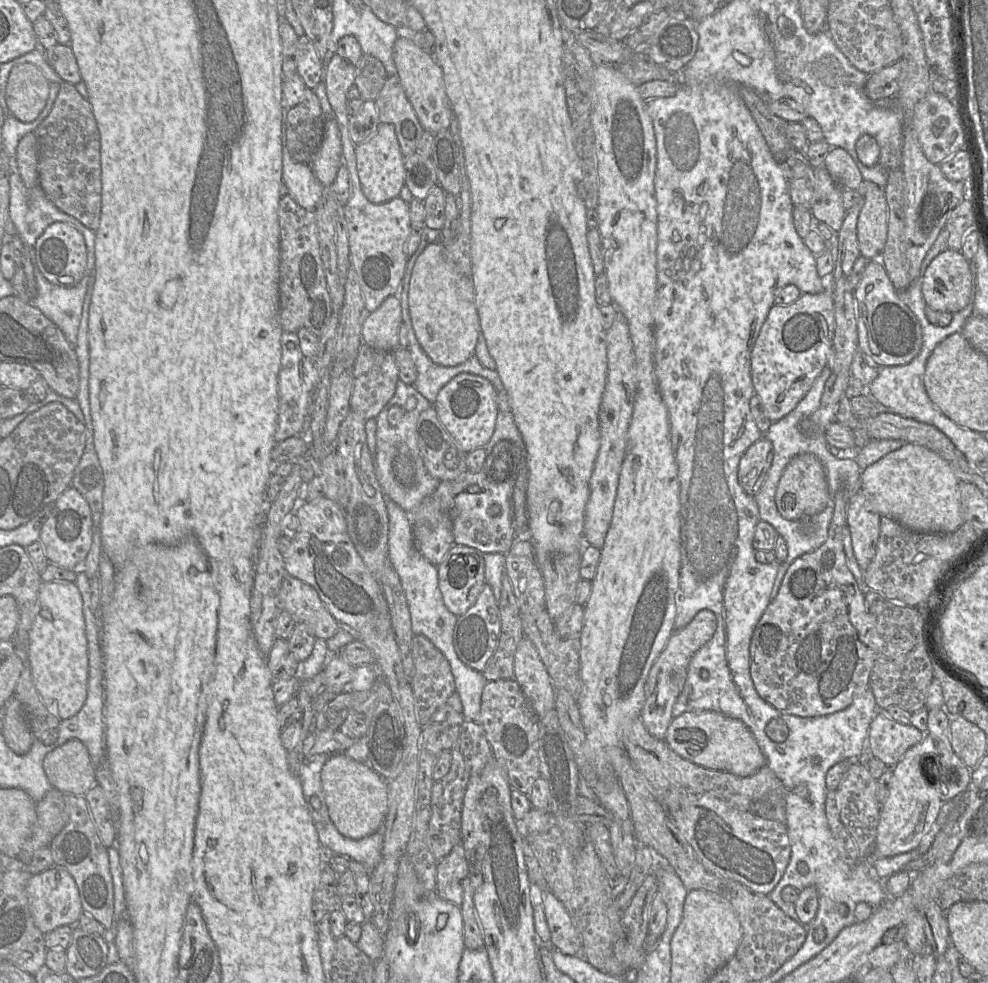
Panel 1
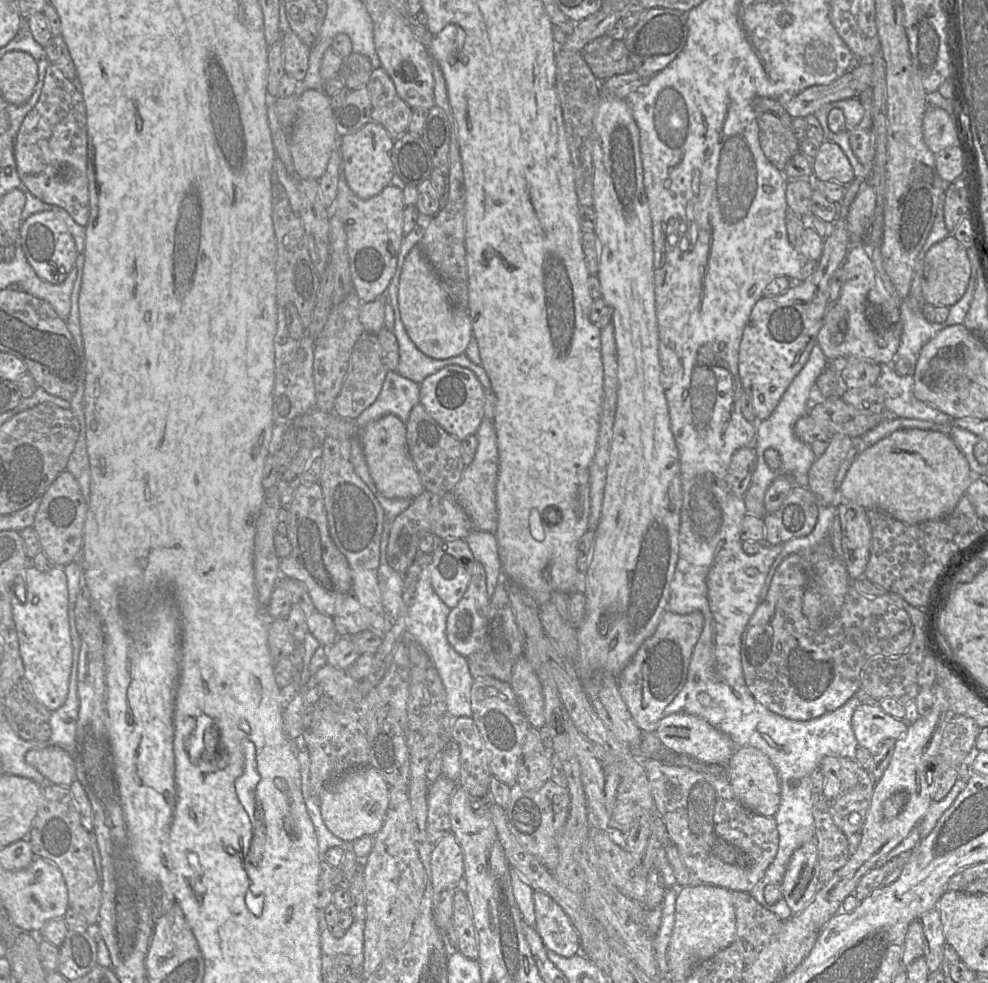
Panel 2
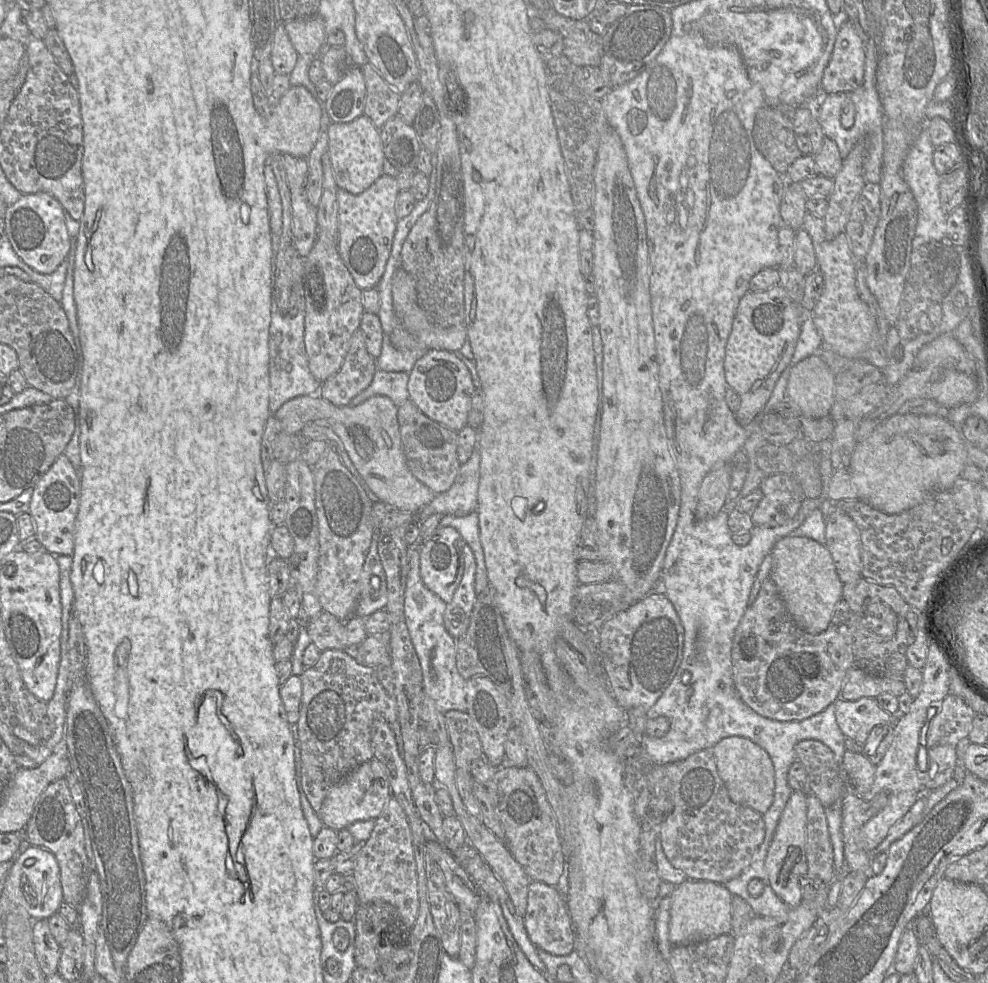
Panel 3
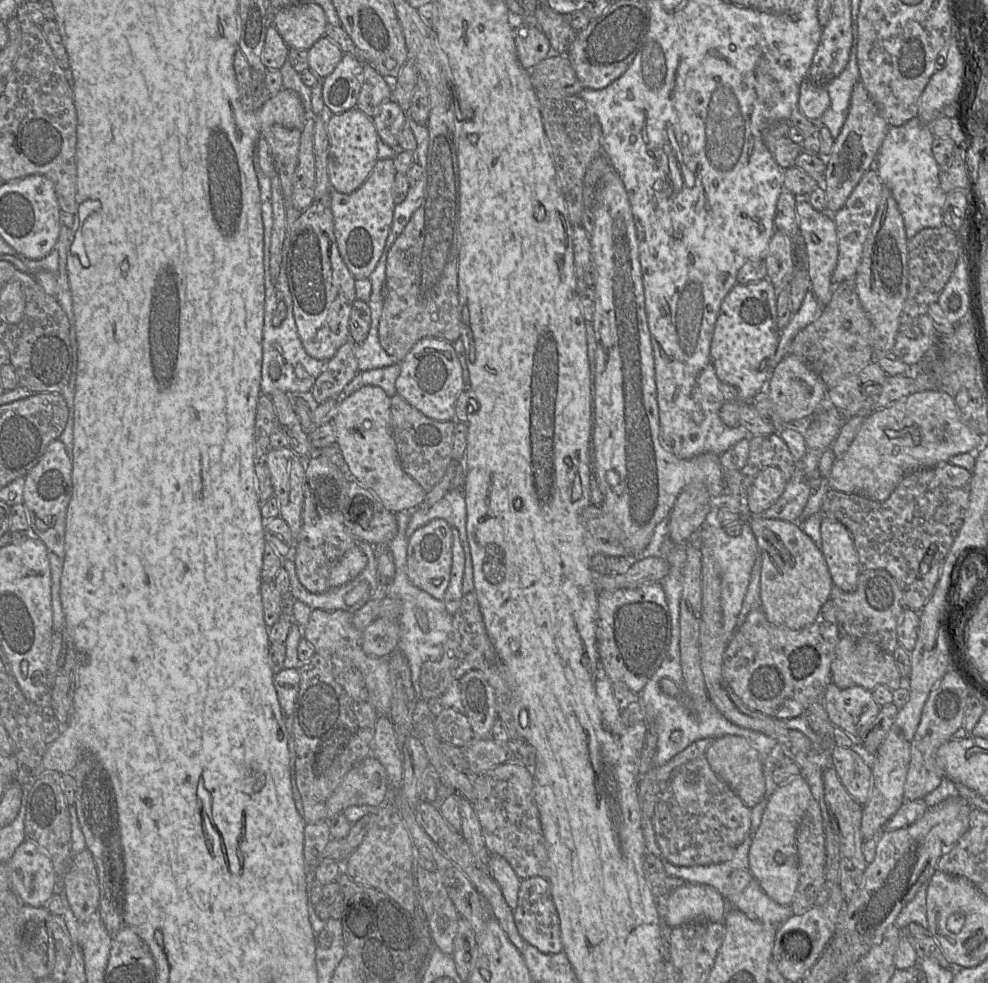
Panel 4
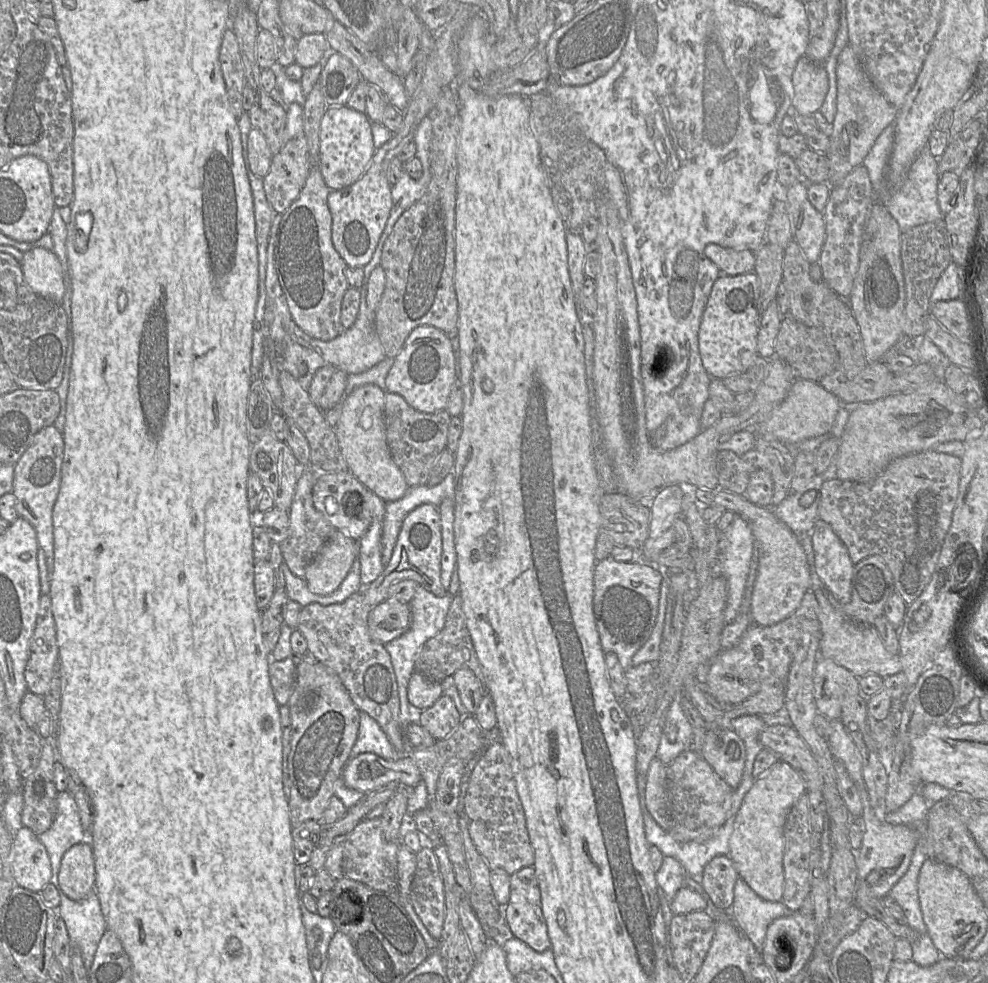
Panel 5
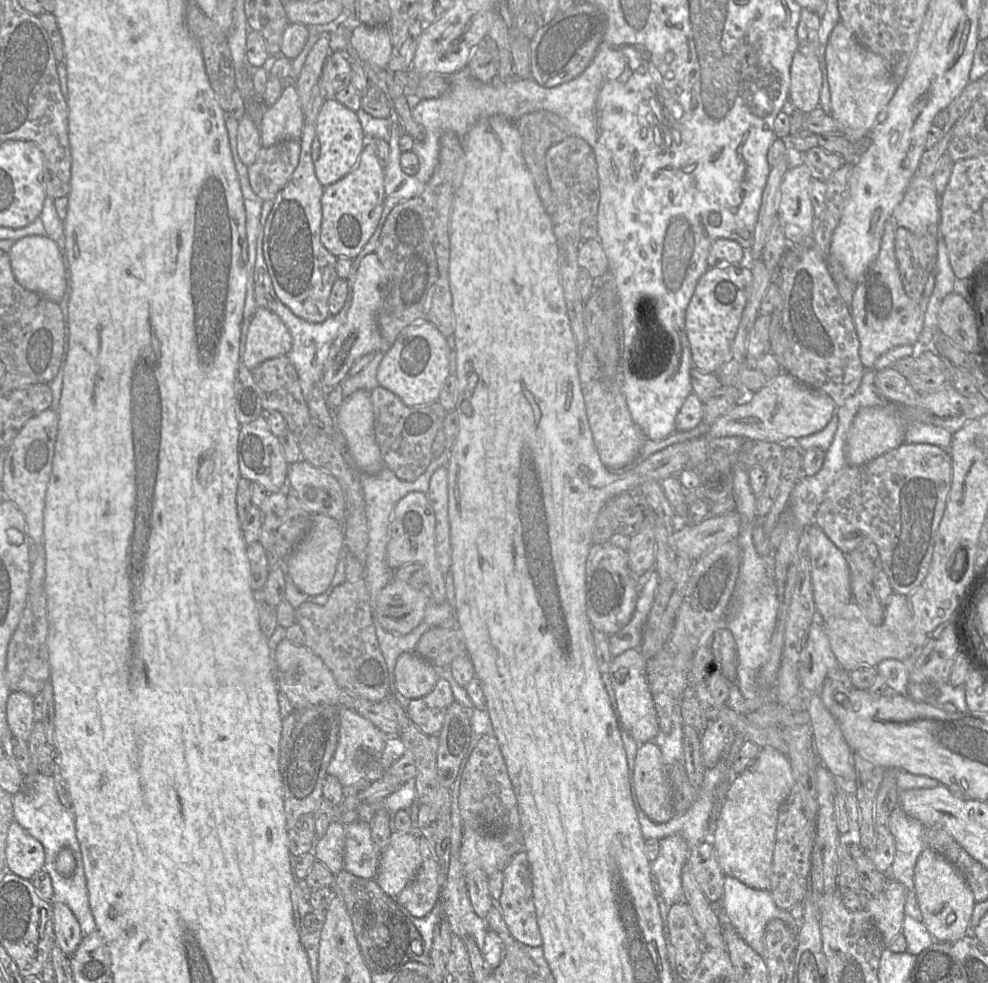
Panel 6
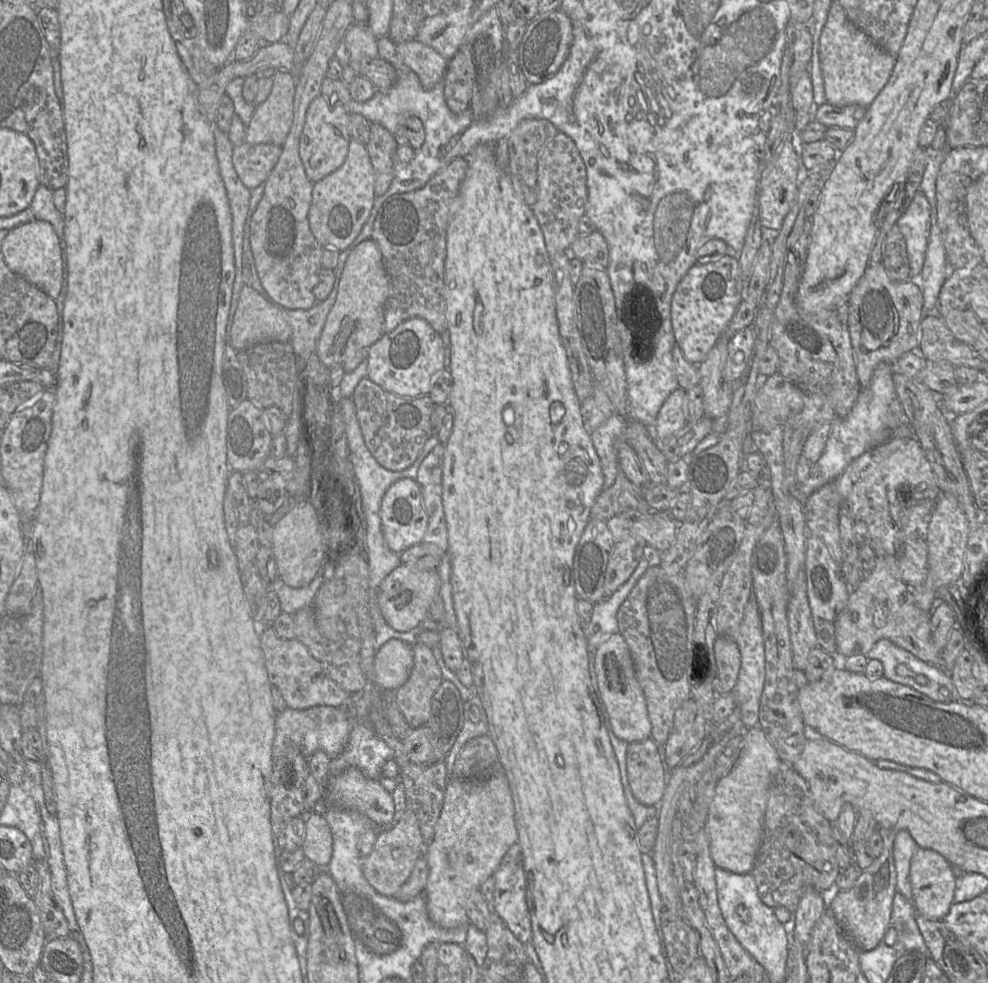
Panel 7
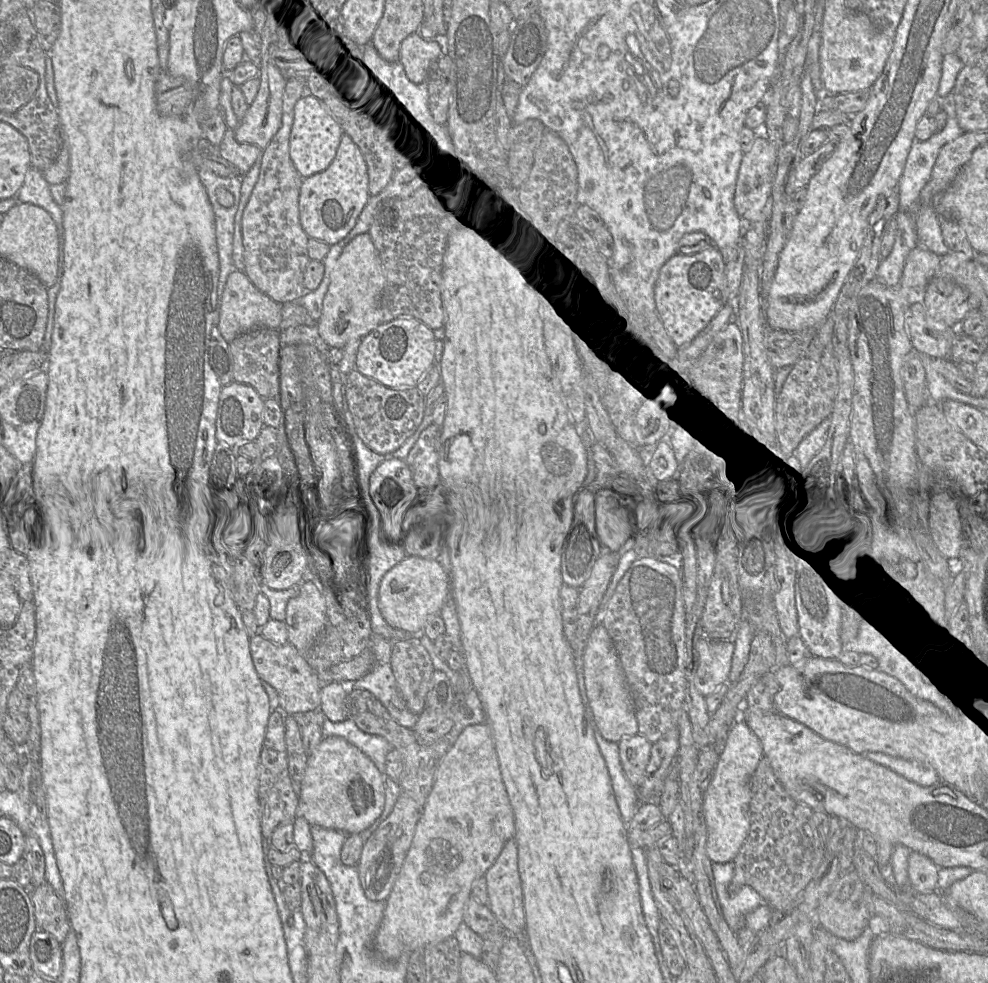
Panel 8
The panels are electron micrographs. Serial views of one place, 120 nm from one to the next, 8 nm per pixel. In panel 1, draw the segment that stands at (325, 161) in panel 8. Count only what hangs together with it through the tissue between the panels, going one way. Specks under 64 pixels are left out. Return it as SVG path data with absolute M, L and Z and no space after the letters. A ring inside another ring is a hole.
M380 123L366 142L355 146L355 155L361 190L371 203L385 203L399 196L405 185L404 156L393 125Z

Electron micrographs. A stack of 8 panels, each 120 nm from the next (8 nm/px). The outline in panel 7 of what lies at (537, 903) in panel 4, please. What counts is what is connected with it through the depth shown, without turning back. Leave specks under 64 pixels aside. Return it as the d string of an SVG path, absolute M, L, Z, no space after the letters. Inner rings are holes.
M513 844L493 874L493 910L523 944L532 941L531 915L526 901L527 879L520 844Z

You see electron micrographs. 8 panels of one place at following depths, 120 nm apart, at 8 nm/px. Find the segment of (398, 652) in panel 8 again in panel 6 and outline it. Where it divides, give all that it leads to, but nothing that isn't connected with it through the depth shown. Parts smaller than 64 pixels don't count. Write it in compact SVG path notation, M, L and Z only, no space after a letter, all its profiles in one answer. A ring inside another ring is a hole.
M440 677L426 696L410 700L406 714L428 736L437 736L442 728L448 707L455 701L449 683Z

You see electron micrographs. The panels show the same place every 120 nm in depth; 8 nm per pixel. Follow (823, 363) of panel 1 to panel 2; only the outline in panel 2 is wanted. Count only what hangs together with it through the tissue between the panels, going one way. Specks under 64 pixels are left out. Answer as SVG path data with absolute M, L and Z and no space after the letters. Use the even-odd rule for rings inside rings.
M839 216L832 223L827 223L822 255L812 276L795 282L783 294L762 297L754 305L739 346L738 373L742 390L752 401L757 421L772 414L788 386L807 363L830 302L831 278L841 268L849 249L850 233L846 218Z

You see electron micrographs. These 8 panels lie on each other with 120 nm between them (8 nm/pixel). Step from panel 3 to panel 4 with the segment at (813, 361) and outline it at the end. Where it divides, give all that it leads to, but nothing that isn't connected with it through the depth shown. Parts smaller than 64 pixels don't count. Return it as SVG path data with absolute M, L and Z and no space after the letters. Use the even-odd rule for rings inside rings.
M788 354L774 368L767 384L767 394L777 415L784 421L812 418L823 406L829 388L801 359Z

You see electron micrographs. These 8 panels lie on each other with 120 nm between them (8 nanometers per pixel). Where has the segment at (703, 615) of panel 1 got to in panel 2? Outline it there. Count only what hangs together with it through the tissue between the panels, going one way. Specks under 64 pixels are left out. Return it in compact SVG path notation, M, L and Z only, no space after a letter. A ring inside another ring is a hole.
M667 609L653 635L642 643L617 675L620 694L634 721L643 731L656 731L666 706L683 688L693 649L699 640L704 622L704 616L699 611L680 615Z

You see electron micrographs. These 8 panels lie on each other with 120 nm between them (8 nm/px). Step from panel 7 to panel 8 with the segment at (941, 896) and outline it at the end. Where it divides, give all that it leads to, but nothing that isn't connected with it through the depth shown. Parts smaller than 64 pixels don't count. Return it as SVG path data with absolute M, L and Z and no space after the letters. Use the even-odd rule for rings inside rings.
M912 852L908 868L910 885L921 894L939 891L940 869L927 855Z

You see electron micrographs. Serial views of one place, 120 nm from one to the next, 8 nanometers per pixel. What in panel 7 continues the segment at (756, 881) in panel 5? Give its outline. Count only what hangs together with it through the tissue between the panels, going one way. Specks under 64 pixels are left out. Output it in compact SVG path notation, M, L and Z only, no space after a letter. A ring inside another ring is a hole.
M759 727L746 728L740 757L731 772L721 778L708 808L705 830L716 867L736 874L751 873L763 832L769 790L783 762Z

